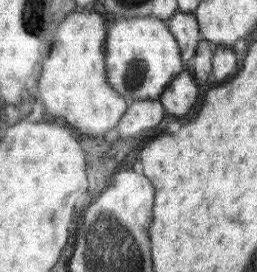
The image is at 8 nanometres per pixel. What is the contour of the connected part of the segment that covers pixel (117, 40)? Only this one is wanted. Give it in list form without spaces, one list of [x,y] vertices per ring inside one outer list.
[[[151,17],[122,18],[109,29],[108,76],[112,86],[128,99],[163,99],[166,90],[188,69],[184,49],[166,19]]]

